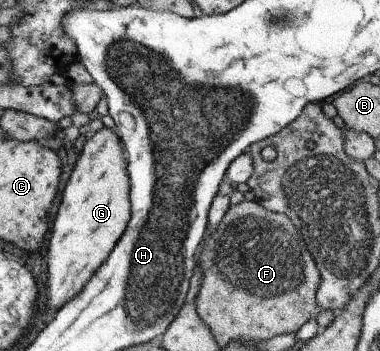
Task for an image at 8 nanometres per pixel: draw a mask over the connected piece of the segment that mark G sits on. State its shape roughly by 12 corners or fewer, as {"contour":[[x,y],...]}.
{"contour":[[113,128],[84,143],[47,245],[47,307],[105,263],[131,219]]}

